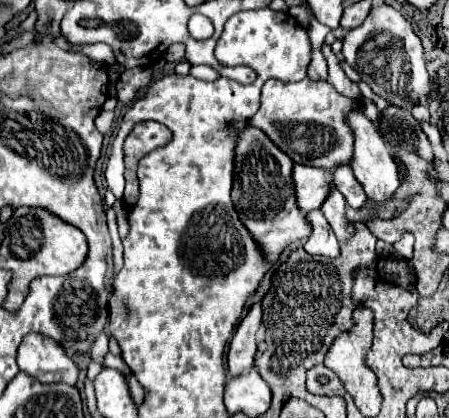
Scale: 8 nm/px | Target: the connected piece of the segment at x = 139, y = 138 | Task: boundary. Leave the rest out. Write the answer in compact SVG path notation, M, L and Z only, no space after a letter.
M142 122L132 128L124 142L124 164L126 164L126 190L124 190L124 206L130 212L138 202L138 178L136 168L142 156L152 152L154 148L170 142L170 130L158 122Z

